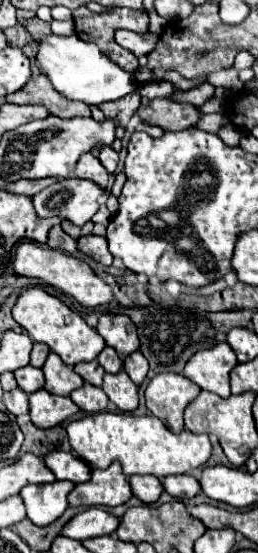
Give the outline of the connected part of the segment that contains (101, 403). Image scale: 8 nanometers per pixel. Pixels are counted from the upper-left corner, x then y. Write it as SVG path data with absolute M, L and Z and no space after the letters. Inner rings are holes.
M83 384L81 388L71 392L71 400L83 410L83 412L101 412L107 408L109 398L103 392L103 388L93 384Z

